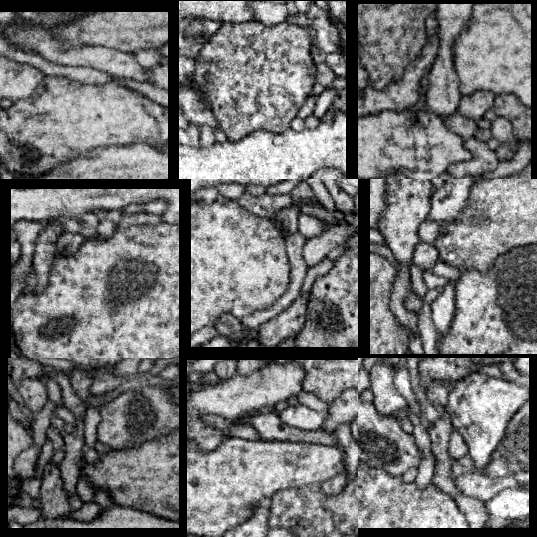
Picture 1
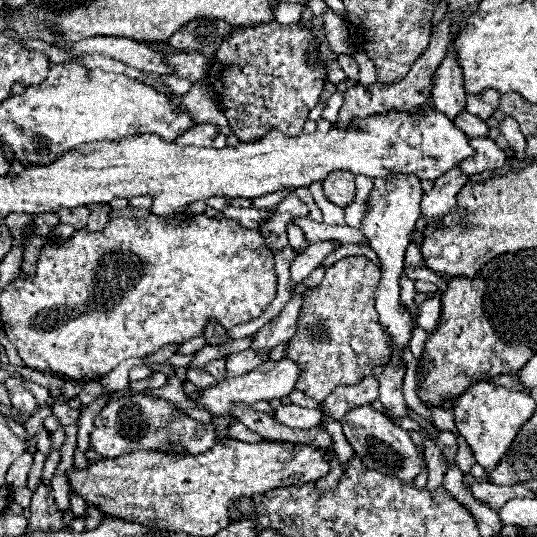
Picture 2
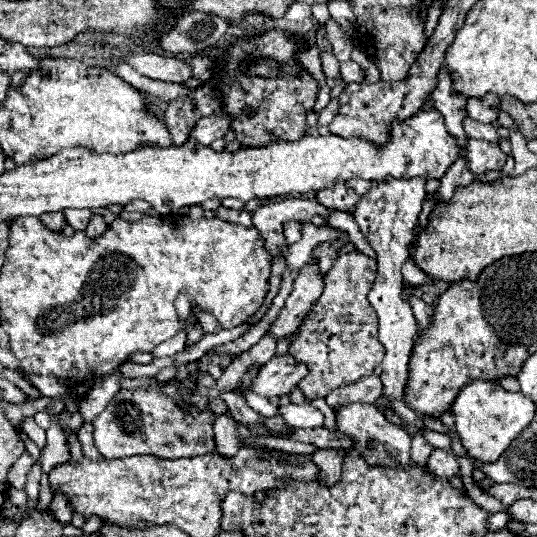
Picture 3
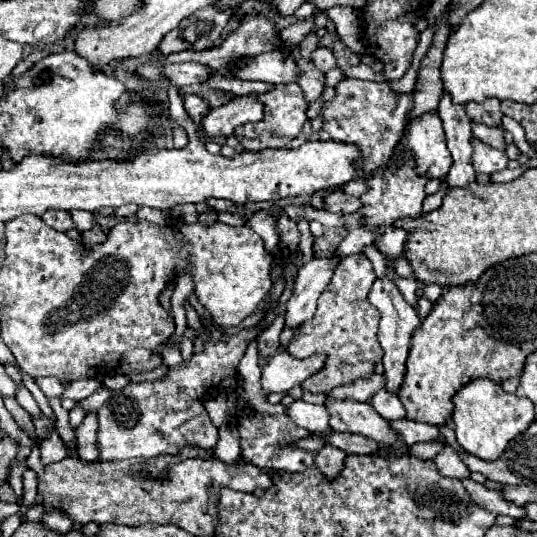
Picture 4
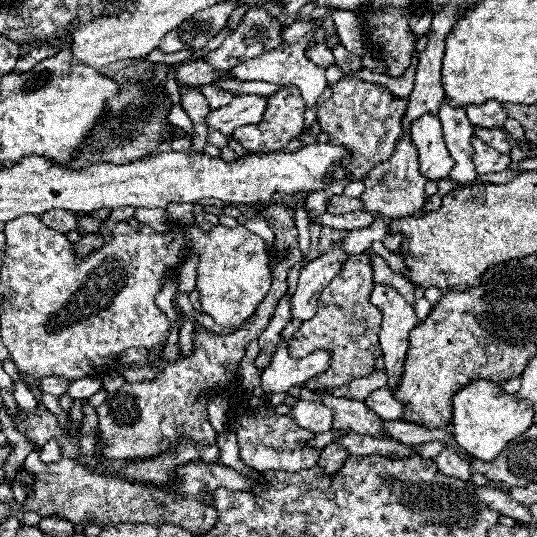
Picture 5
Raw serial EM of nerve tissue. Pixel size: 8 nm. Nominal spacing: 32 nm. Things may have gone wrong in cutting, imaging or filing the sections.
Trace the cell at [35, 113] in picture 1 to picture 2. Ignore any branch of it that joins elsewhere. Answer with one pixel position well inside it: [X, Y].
[74, 106]

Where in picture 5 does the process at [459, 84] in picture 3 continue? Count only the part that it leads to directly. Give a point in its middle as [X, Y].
[513, 49]

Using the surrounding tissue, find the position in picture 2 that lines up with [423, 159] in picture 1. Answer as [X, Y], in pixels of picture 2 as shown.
[430, 156]

